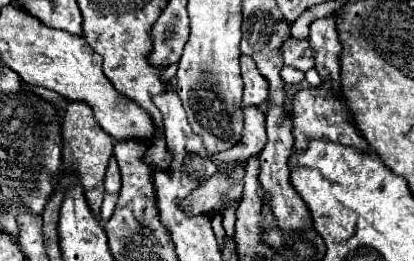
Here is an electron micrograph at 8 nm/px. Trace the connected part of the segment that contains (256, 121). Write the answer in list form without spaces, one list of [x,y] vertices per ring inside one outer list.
[[[258,107],[244,109],[244,133],[238,145],[234,149],[228,149],[226,153],[216,153],[210,159],[214,165],[220,163],[234,163],[234,161],[246,161],[250,155],[260,153],[266,145],[266,129],[264,129],[264,115],[258,111]]]

